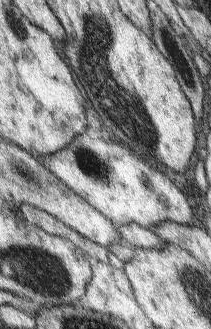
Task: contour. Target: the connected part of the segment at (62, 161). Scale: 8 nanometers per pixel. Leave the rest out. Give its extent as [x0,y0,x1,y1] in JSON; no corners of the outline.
[38,132,193,230]

